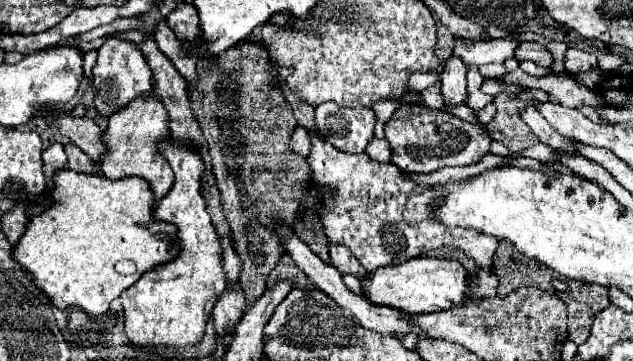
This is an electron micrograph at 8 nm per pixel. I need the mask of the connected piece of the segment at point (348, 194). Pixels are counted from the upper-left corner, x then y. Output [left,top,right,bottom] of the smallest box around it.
[306,128,498,272]

